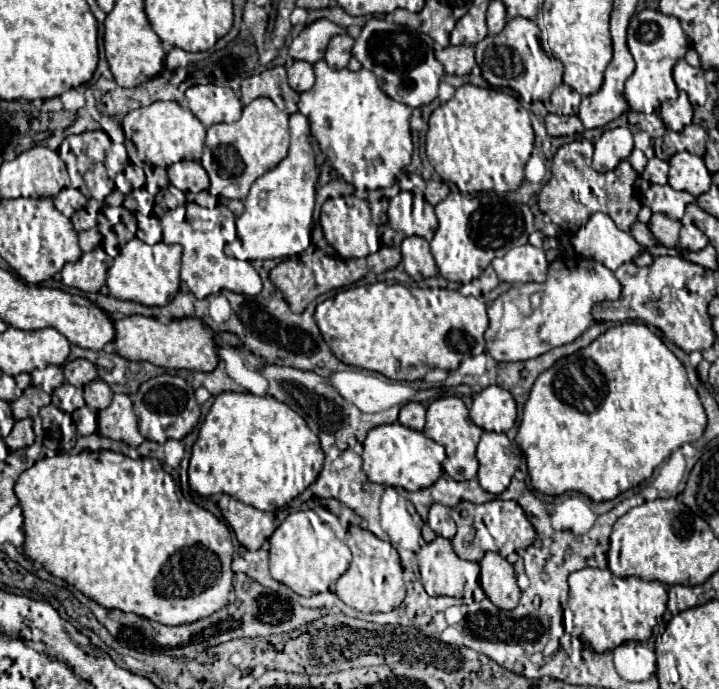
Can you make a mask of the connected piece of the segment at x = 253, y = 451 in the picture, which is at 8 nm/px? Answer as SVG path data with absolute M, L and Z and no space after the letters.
M223 392L215 398L203 426L199 428L199 438L193 444L189 484L201 496L223 492L259 510L277 510L297 498L309 484L313 484L323 468L323 458L325 454L321 450L319 438L309 430L307 422L287 404L275 400L273 396Z

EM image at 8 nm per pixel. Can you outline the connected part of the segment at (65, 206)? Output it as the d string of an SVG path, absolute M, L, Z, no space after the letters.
M64 188L53 198L53 202L57 210L69 218L75 210L85 208L88 199L75 188Z

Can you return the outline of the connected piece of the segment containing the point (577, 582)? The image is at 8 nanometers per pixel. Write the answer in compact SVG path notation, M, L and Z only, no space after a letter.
M583 568L569 576L569 608L575 614L573 636L587 640L595 652L605 652L605 650L613 650L619 644L629 642L629 640L645 642L651 636L657 620L663 616L663 612L667 608L667 588L659 580L641 580L637 576L619 578L619 576L613 576L607 568L605 570Z

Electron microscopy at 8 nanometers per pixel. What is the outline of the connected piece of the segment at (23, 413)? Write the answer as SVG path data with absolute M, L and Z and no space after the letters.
M29 386L29 388L23 390L21 398L17 398L17 400L11 402L11 410L13 410L15 420L35 418L39 414L39 408L47 406L49 402L51 402L51 396L47 392L41 392L39 388Z

